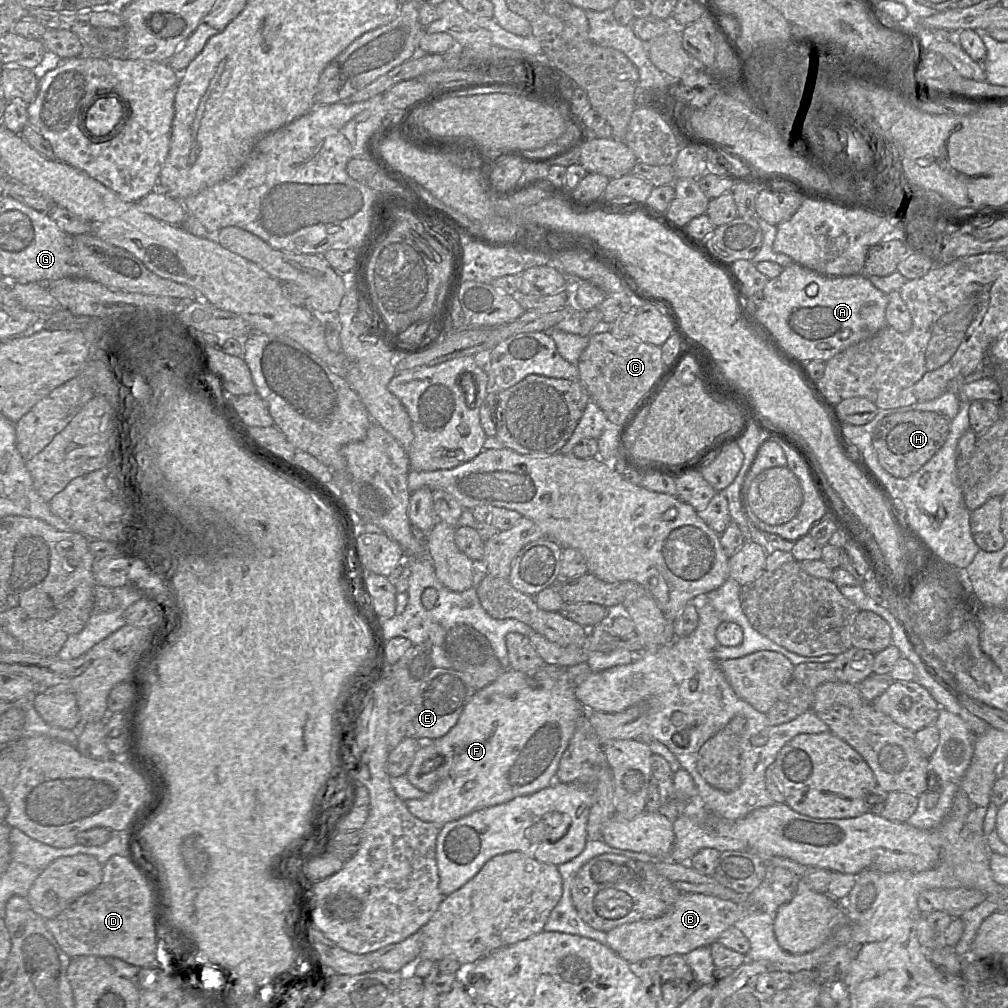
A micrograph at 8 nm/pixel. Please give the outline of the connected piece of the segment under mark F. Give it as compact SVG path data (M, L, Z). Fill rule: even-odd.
M544 664L534 674L526 674L510 668L506 669L494 682L476 691L463 708L456 725L445 736L433 741L433 744L444 759L442 777L435 790L431 793L426 793L424 798L404 801L408 811L421 821L442 826L476 810L499 805L518 796L532 794L548 787L555 781L561 756L575 732L578 718L584 711L587 711L587 709L584 709L577 699L574 686L567 678L566 668Z

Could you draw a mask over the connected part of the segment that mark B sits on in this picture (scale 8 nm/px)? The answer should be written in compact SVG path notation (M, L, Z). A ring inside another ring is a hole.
M681 893L671 909L654 919L639 920L620 925L606 932L607 946L629 963L651 957L665 957L672 954L684 955L703 946L717 942L719 935L743 917L743 908L730 900L701 893Z

